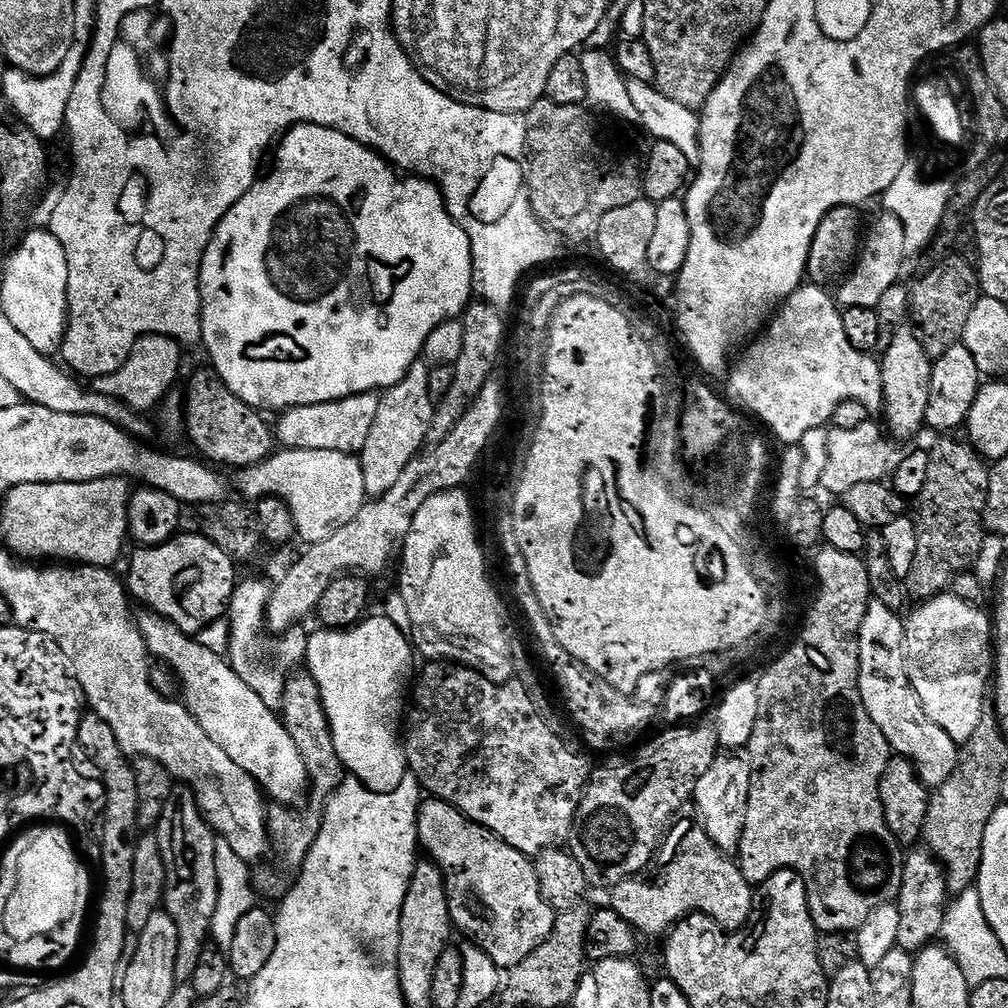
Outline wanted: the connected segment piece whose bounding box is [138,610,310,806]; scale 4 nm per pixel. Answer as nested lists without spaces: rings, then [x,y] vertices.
[[[151,610],[145,611],[143,614],[145,616],[141,615],[138,623],[149,653],[161,665],[168,665],[172,669],[173,674],[179,680],[179,687],[182,689],[182,703],[190,715],[196,719],[198,726],[202,726],[202,730],[206,730],[206,734],[210,734],[212,741],[218,742],[218,746],[222,746],[222,750],[226,750],[226,754],[230,754],[230,758],[234,758],[234,762],[238,762],[238,766],[242,766],[242,770],[246,770],[246,774],[253,776],[261,789],[271,799],[272,796],[276,799],[273,801],[277,805],[296,806],[296,803],[303,798],[304,791],[307,793],[310,788],[308,767],[303,754],[300,753],[294,742],[294,738],[288,733],[283,719],[277,713],[276,716],[272,713],[274,711],[273,705],[266,703],[232,669],[231,663],[223,655],[214,653],[206,646],[200,645],[195,635],[182,631],[181,628],[162,619]]]

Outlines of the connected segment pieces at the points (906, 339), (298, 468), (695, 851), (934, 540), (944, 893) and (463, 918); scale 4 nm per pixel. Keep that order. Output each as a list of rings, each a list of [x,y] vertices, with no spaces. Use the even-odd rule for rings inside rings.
[[[901,326],[893,332],[890,338],[890,346],[883,349],[882,359],[880,360],[880,373],[882,374],[882,394],[884,395],[883,419],[888,419],[886,423],[887,431],[893,441],[908,440],[911,436],[916,436],[920,428],[925,427],[926,406],[930,403],[930,374],[934,360],[926,354],[919,336],[916,334],[915,327]]]
[[[284,448],[273,451],[272,455],[266,457],[249,468],[241,468],[235,473],[236,484],[240,492],[249,501],[262,500],[266,496],[277,496],[286,506],[290,506],[290,512],[294,514],[296,523],[296,534],[305,545],[317,544],[334,530],[346,526],[362,510],[362,506],[369,499],[366,494],[366,481],[362,478],[362,466],[359,455],[351,452],[335,452],[334,450],[302,450],[301,448]]]
[[[695,819],[679,820],[667,829],[652,863],[640,875],[632,876],[611,889],[610,906],[631,928],[636,929],[641,937],[667,937],[680,921],[691,916],[693,912],[701,912],[703,916],[717,920],[725,930],[739,930],[745,927],[752,919],[753,885],[746,882],[739,863],[729,853],[723,852],[712,841],[710,834],[706,834],[703,823]]]
[[[942,436],[929,449],[929,474],[916,513],[917,553],[914,570],[910,570],[906,591],[916,602],[941,595],[951,587],[958,573],[969,571],[976,563],[984,545],[983,525],[985,504],[988,501],[989,467],[969,441],[956,436]]]
[[[926,846],[913,847],[905,855],[902,890],[894,903],[898,910],[897,948],[915,954],[941,939],[940,931],[950,907],[950,893],[946,870],[940,865],[940,859]]]
[[[428,798],[421,803],[418,826],[419,847],[424,848],[432,863],[444,870],[444,881],[448,884],[448,901],[452,923],[457,933],[465,932],[471,943],[488,955],[502,970],[511,970],[522,962],[522,958],[530,958],[534,950],[554,930],[558,912],[542,894],[540,879],[536,873],[535,863],[518,850],[514,850],[506,842],[502,842],[495,834],[475,824],[469,816],[464,816],[444,800]]]

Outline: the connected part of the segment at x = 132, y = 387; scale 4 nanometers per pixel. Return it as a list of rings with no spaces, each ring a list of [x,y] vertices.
[[[142,336],[132,348],[130,358],[114,374],[95,381],[96,391],[124,401],[133,410],[145,410],[161,403],[173,391],[176,375],[180,372],[182,346],[168,336]]]

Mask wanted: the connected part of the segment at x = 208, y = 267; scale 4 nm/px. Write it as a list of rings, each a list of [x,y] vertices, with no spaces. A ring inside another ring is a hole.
[[[316,124],[296,125],[284,134],[277,150],[272,172],[257,179],[253,188],[255,193],[260,192],[260,204],[264,208],[237,206],[229,210],[228,216],[222,218],[218,231],[212,235],[212,246],[204,255],[202,348],[208,351],[208,356],[212,359],[211,367],[238,398],[257,410],[287,410],[323,404],[325,400],[344,400],[357,392],[376,392],[379,384],[391,386],[402,382],[413,360],[421,359],[426,338],[442,322],[463,317],[465,308],[473,299],[472,247],[466,230],[462,230],[462,226],[458,226],[458,222],[454,222],[448,213],[444,193],[438,190],[435,183],[422,182],[421,177],[411,174],[398,174],[397,169],[390,166],[379,152],[333,128],[318,127]]]

